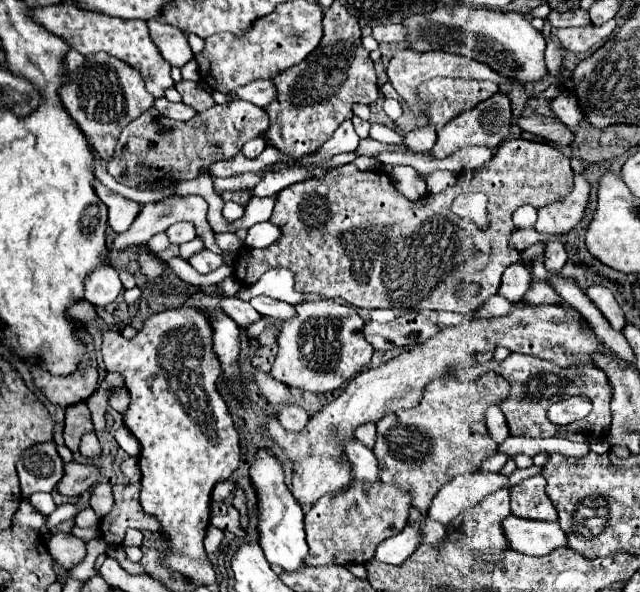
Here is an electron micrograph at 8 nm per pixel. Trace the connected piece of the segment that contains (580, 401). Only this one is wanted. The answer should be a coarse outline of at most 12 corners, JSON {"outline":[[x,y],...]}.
{"outline":[[570,396],[550,406],[554,424],[570,424],[592,410],[588,398]]}

